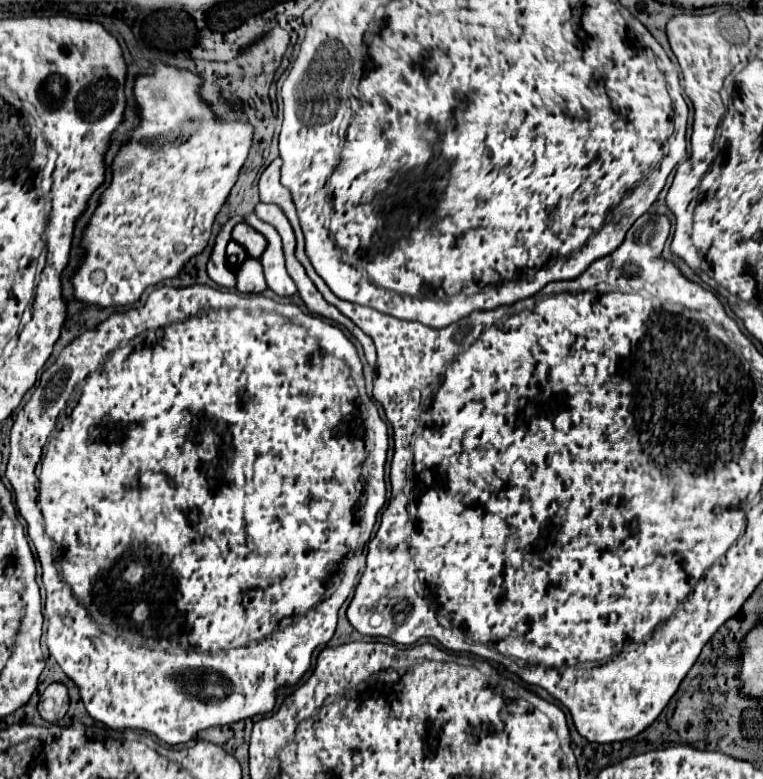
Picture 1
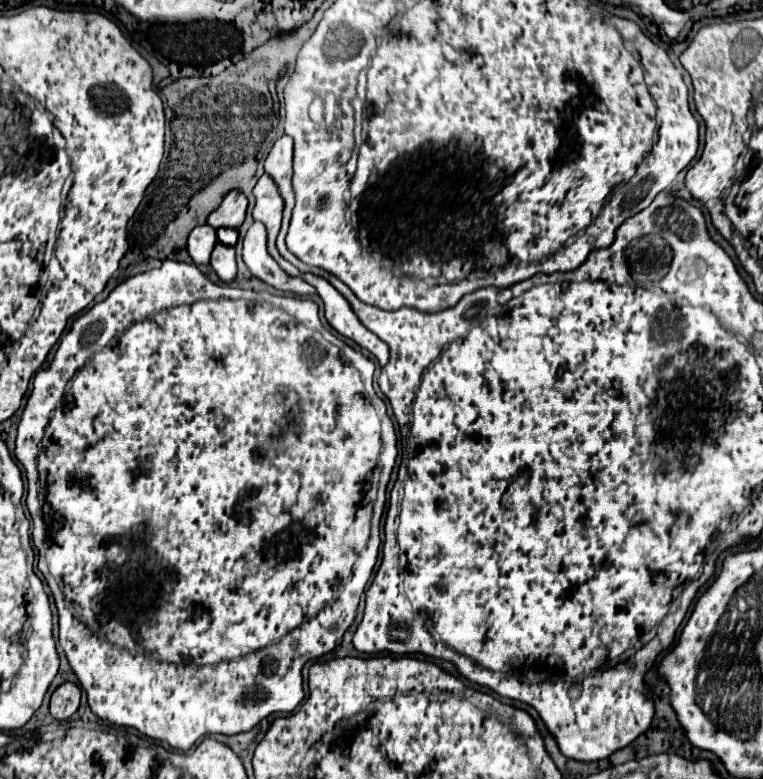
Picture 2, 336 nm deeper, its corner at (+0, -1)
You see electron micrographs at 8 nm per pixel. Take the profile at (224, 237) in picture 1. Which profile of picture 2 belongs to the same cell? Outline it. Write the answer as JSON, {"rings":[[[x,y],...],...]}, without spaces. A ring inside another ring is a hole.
{"rings":[[[198,225],[192,229],[188,237],[188,253],[196,265],[210,263],[210,253],[214,243],[218,241],[216,229],[210,225]]]}

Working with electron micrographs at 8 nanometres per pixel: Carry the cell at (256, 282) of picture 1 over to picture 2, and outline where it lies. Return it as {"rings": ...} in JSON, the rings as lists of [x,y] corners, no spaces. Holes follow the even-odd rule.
{"rings":[[[216,243],[214,251],[212,251],[212,259],[210,259],[212,269],[216,271],[216,275],[224,281],[230,283],[236,277],[236,259],[234,259],[234,247],[228,247],[224,243]]]}

